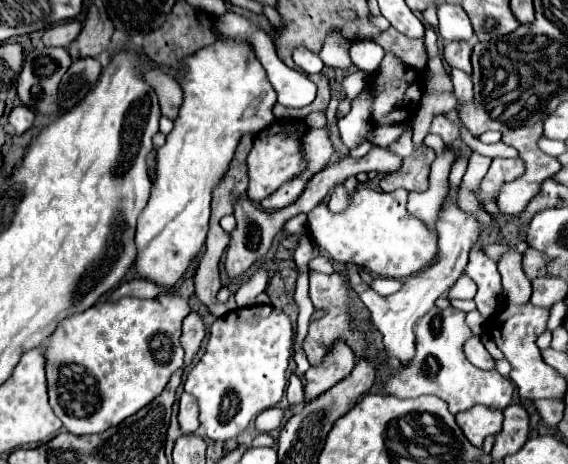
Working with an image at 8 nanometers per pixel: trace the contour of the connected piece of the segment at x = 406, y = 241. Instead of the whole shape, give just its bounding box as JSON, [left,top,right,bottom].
[308,188,438,278]

